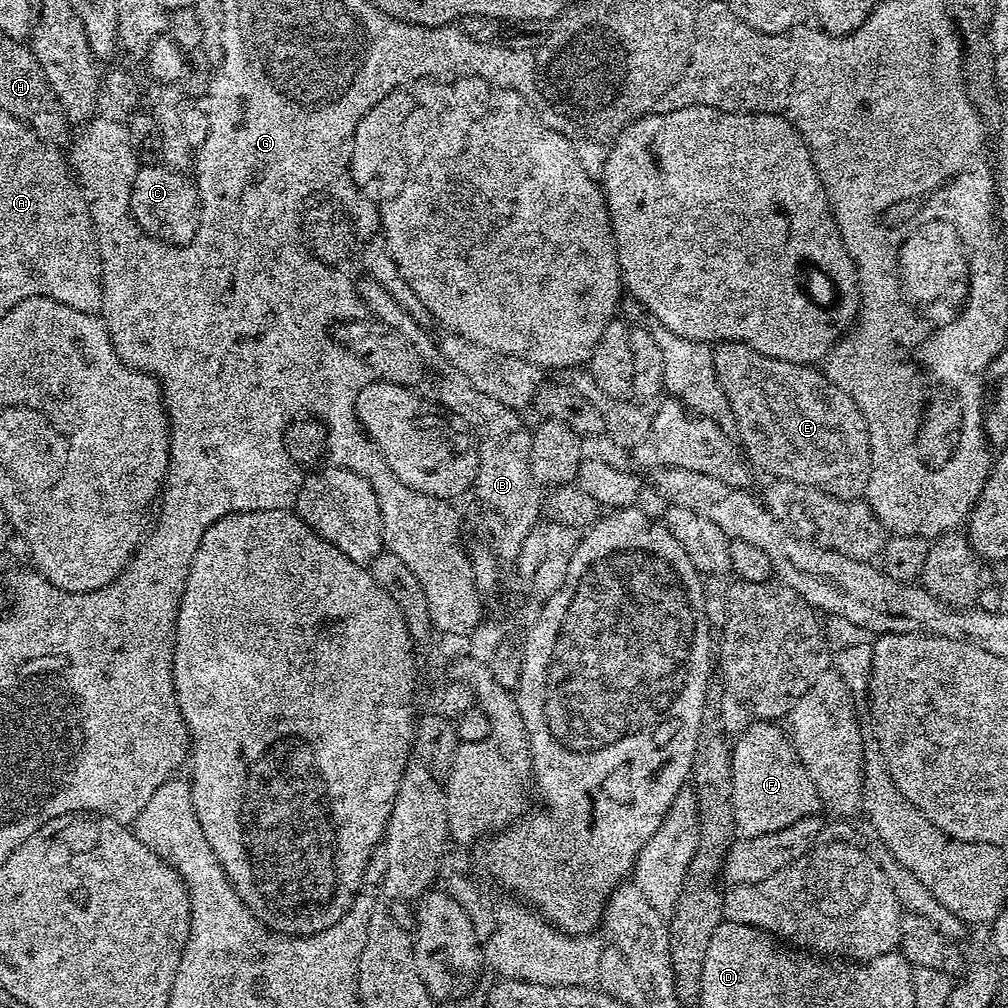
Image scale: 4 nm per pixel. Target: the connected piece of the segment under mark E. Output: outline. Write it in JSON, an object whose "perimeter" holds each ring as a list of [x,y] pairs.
{"perimeter":[[[726,340],[715,345],[712,350],[712,361],[714,362],[714,370],[716,371],[718,382],[724,391],[727,411],[732,411],[732,420],[736,423],[737,433],[735,432],[735,435],[738,437],[739,447],[742,449],[743,455],[750,461],[753,469],[761,468],[762,471],[769,472],[769,477],[778,480],[802,482],[806,486],[814,486],[834,498],[858,500],[865,495],[871,472],[870,438],[868,437],[866,418],[862,414],[862,410],[858,410],[854,398],[850,398],[850,394],[846,394],[846,390],[838,390],[838,386],[834,386],[834,382],[827,380],[819,367],[770,358],[766,354],[758,354],[758,350],[754,350],[742,342]]]}

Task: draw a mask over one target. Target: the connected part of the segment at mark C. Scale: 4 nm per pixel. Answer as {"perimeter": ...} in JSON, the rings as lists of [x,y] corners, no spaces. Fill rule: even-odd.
{"perimeter":[[[161,162],[158,164],[145,164],[137,167],[130,180],[128,193],[128,210],[132,217],[142,226],[146,234],[158,238],[167,244],[188,244],[198,234],[200,225],[200,189],[197,188],[195,179],[187,171],[179,168],[170,168]]]}

